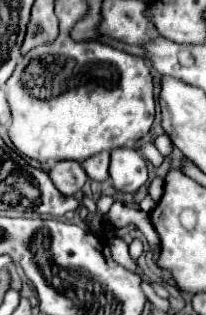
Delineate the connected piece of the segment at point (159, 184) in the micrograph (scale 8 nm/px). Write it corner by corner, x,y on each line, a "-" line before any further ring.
155,176
155,178
149,182
149,186
147,186
147,196
153,198
155,202
159,202
161,194
163,194
163,178

